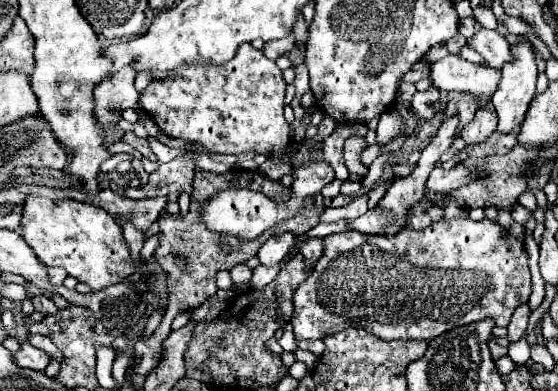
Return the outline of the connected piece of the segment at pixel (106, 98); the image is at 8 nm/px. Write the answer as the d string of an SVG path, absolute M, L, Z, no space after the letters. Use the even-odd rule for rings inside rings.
M135 63L127 65L129 75L113 75L95 89L95 117L107 127L121 119L125 109L137 107L139 93L135 89Z

